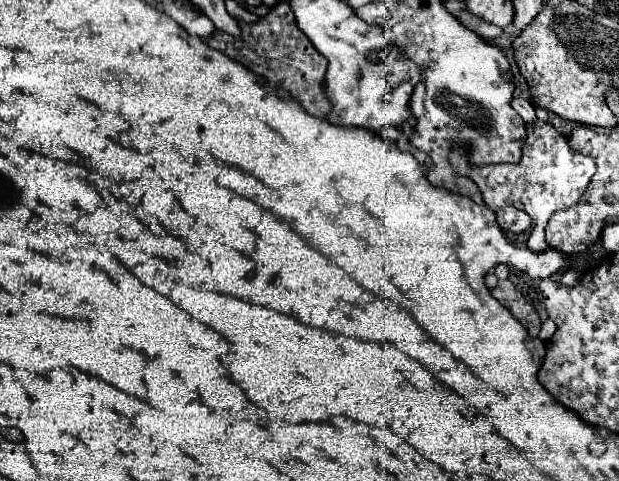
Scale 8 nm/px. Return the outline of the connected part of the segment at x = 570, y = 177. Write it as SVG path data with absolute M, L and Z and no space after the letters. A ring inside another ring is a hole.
M532 121L526 123L526 141L522 147L522 161L516 165L486 165L486 167L472 167L468 163L468 147L458 143L450 147L448 153L450 165L456 169L456 175L472 179L478 189L482 191L484 203L488 209L498 211L504 205L512 205L516 209L526 211L532 221L534 229L528 239L530 251L548 251L552 249L544 239L544 229L552 213L558 209L568 209L576 205L576 201L586 191L592 175L596 173L596 163L592 157L572 151L568 139L560 135L550 123L546 121Z

